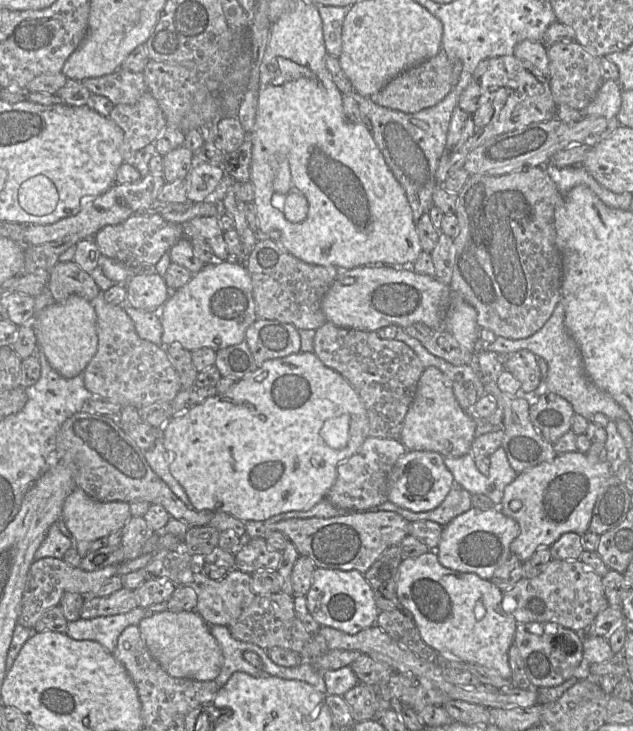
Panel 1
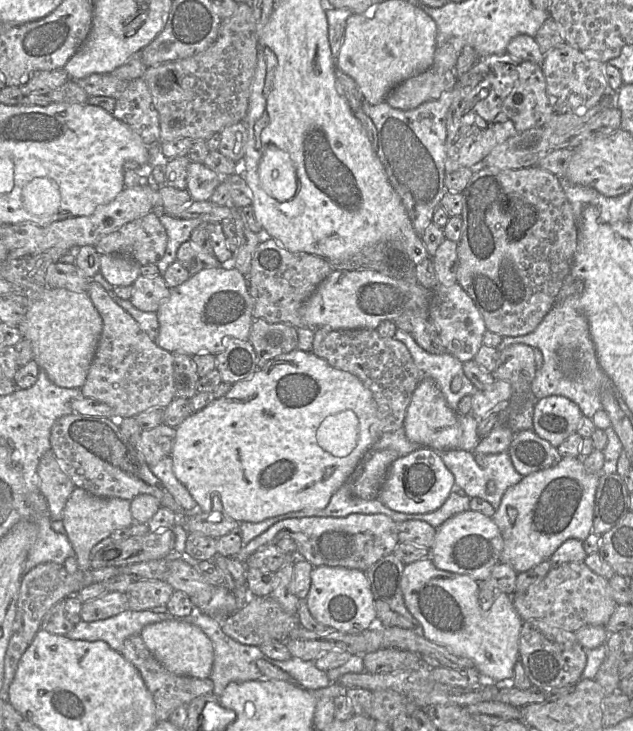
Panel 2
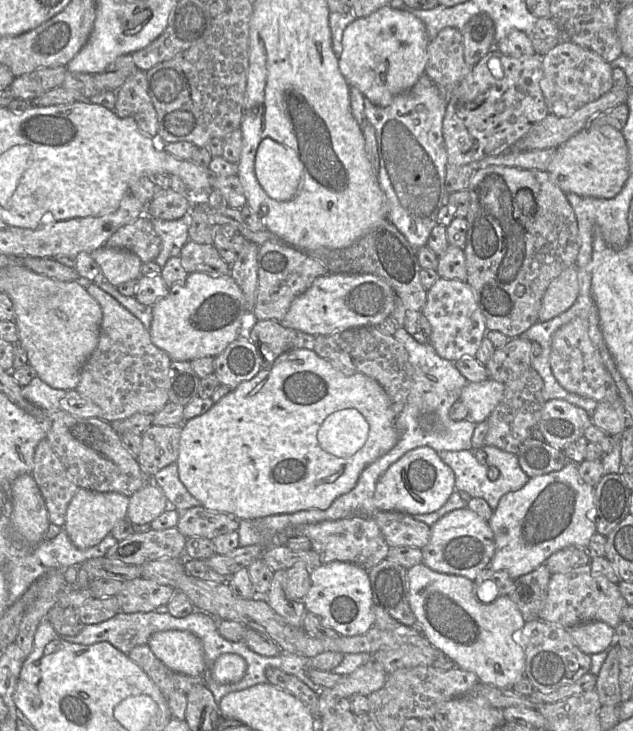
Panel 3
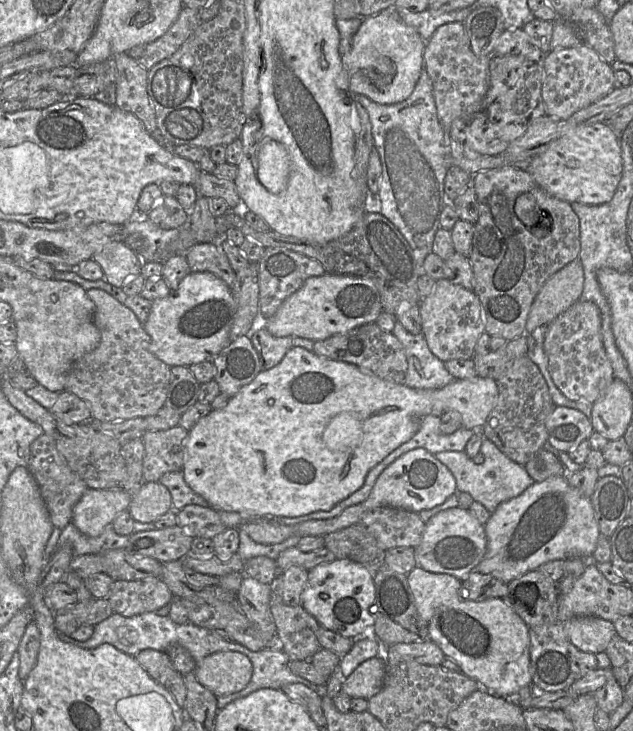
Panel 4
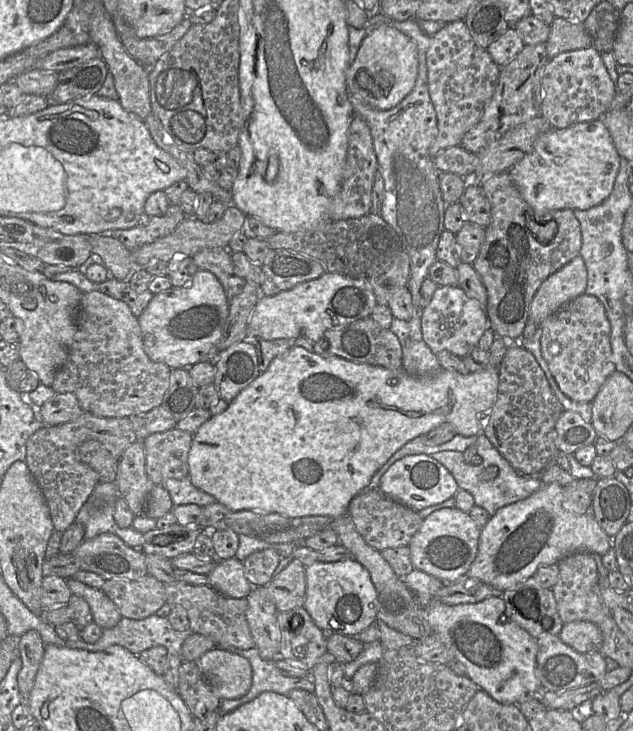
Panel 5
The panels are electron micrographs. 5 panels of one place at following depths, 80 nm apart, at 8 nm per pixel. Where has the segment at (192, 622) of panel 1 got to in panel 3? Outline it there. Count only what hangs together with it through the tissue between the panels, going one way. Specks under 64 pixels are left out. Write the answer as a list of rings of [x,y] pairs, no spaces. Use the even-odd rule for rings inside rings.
[[[182,630],[156,632],[150,636],[147,645],[172,671],[202,677],[205,671],[204,649],[193,633]]]

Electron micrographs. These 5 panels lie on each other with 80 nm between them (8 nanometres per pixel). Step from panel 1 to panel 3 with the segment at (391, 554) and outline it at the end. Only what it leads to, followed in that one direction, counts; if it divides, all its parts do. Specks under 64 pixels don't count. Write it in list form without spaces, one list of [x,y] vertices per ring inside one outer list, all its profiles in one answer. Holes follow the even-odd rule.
[[[385,558],[368,570],[373,603],[394,619],[424,635],[409,604],[407,569]]]

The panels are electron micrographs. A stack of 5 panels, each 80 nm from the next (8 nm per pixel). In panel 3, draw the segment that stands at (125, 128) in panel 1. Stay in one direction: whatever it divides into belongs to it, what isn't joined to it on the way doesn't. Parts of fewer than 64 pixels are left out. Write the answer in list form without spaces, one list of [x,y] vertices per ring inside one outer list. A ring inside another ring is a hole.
[[[138,69],[116,91],[116,104],[113,111],[120,118],[133,118],[143,134],[155,138],[159,131],[158,118],[148,94],[145,72]]]

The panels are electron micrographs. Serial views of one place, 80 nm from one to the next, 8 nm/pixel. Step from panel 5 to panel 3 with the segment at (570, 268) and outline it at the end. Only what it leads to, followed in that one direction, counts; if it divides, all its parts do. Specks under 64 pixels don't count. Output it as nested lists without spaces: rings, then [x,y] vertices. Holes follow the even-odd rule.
[[[573,264],[567,267],[547,287],[538,313],[538,322],[553,319],[568,310],[579,294],[578,267]]]

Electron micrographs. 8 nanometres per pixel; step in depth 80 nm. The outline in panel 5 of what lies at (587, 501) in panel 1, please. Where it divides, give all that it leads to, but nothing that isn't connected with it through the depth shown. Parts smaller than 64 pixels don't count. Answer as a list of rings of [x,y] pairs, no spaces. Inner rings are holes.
[[[558,483],[542,487],[526,499],[506,505],[490,517],[481,528],[477,555],[467,576],[505,591],[533,576],[541,566],[558,563],[578,552],[604,555],[612,548],[612,538],[597,523],[592,511],[575,514],[563,505],[563,487]]]

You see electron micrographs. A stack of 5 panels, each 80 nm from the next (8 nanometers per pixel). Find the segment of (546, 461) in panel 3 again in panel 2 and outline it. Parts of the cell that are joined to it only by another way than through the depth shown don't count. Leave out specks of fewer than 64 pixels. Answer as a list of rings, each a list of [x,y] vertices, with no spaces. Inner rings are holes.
[[[533,429],[517,433],[507,452],[522,476],[551,468],[563,458],[557,447],[538,436]]]

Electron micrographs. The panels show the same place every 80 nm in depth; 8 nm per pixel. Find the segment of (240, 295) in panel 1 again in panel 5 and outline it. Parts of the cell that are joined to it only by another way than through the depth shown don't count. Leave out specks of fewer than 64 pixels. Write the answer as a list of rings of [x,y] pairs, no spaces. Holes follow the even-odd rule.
[[[198,269],[188,285],[172,286],[170,289],[153,295],[138,317],[143,337],[143,349],[151,360],[161,362],[171,369],[190,369],[192,365],[211,358],[212,351],[217,347],[222,336],[228,314],[229,300],[221,282],[212,272]]]

